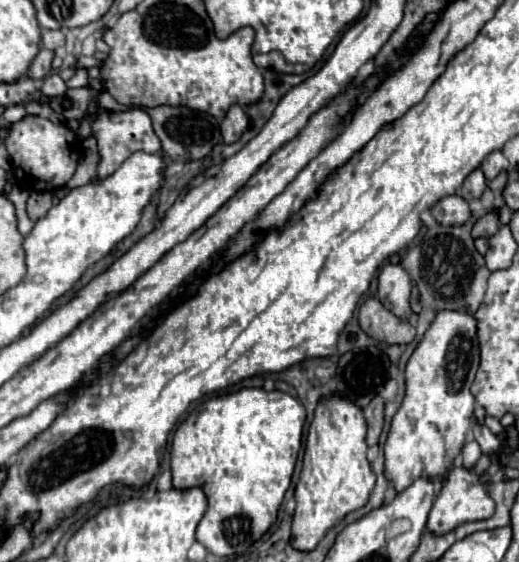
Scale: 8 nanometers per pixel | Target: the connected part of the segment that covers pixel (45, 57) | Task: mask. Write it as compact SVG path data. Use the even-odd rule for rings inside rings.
M40 49L38 55L34 57L34 61L32 61L30 67L28 67L28 77L32 77L32 79L44 79L44 77L50 73L50 69L52 69L52 67L50 67L52 57L54 57L52 51Z

